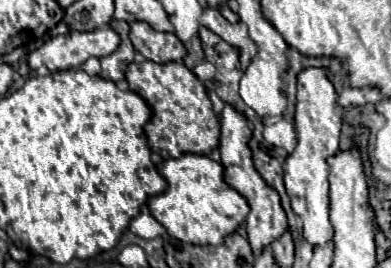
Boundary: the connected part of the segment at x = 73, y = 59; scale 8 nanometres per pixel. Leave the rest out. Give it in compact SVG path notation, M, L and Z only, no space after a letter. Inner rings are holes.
M111 28L91 32L67 32L45 42L27 56L31 70L47 68L49 72L81 66L87 58L107 56L119 46L119 36Z

